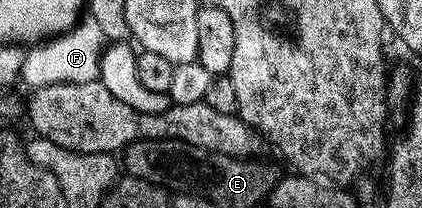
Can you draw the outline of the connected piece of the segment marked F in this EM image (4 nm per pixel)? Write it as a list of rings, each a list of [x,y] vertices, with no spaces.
[[[92,17],[82,18],[73,26],[72,31],[64,31],[61,35],[54,35],[53,38],[33,46],[26,50],[21,70],[21,79],[29,89],[56,83],[95,83],[101,78],[100,61],[107,40],[99,21],[95,21]]]

